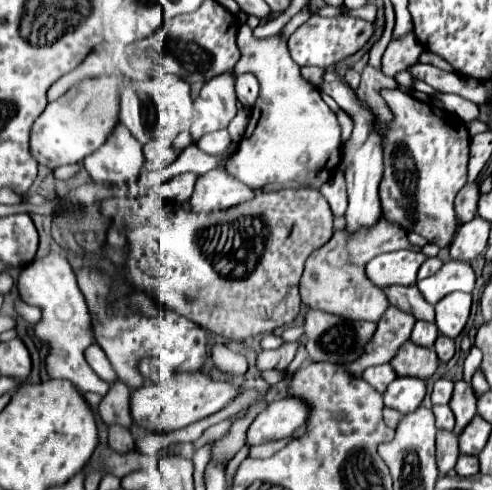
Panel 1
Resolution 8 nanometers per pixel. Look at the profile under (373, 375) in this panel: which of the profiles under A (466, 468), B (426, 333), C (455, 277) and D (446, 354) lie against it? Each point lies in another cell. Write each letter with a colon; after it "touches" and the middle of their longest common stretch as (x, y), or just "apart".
A: apart
B: apart
C: apart
D: apart

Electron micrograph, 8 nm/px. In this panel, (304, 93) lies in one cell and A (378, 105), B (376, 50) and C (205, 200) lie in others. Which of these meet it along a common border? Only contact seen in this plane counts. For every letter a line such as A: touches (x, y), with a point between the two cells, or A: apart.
A: apart
B: apart
C: touches (240, 180)

